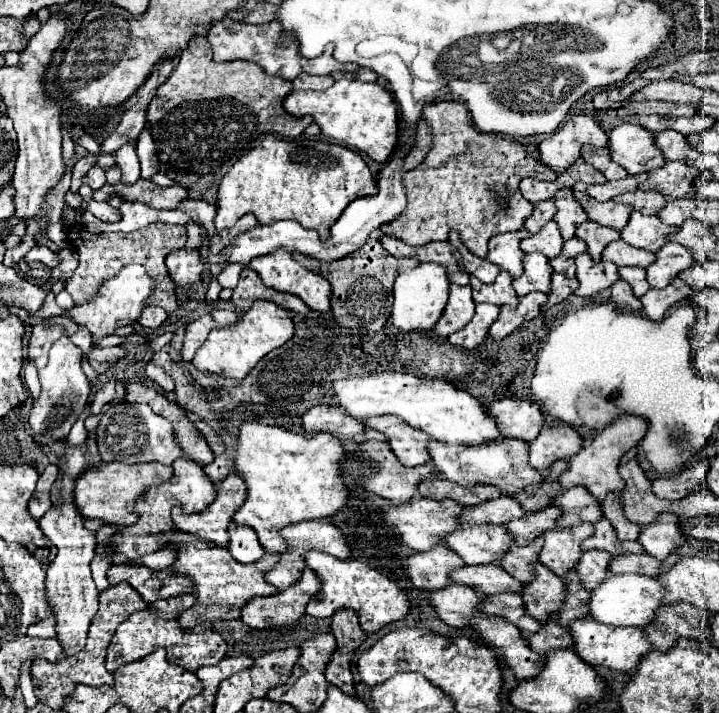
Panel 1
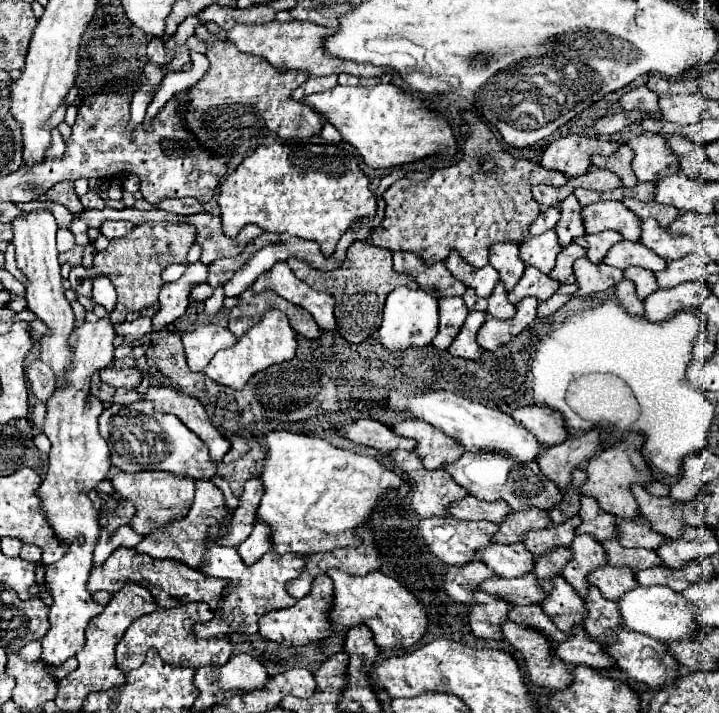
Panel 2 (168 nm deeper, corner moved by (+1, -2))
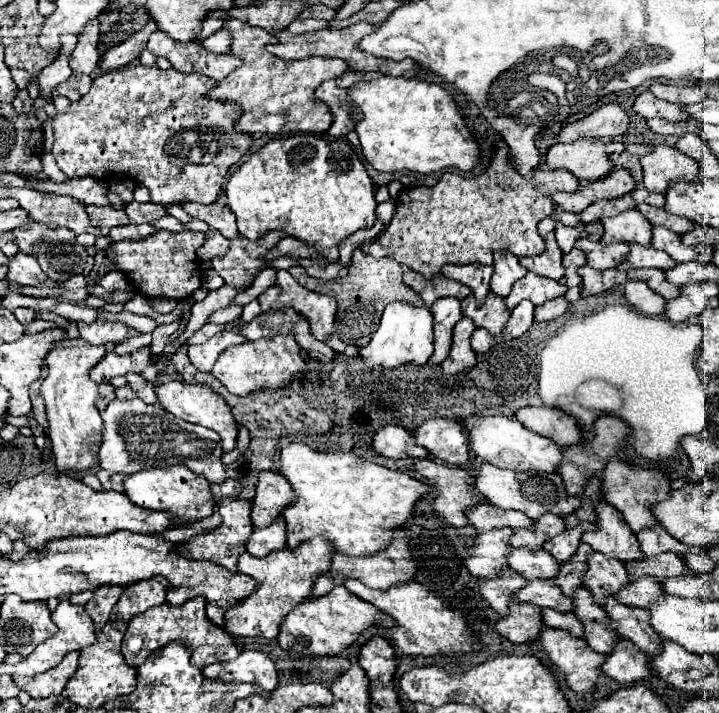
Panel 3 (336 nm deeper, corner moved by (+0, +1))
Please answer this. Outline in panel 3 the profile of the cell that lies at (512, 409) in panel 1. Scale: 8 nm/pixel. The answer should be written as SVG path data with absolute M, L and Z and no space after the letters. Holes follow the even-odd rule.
M525 406L525 408L519 408L515 416L525 428L551 438L561 448L581 442L581 432L577 428L575 418L557 408Z

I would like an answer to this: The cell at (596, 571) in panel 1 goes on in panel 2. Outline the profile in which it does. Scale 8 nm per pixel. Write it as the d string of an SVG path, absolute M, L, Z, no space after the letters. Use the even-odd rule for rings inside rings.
M606 565L602 569L592 571L588 581L590 581L590 585L598 587L600 593L610 601L620 599L620 595L632 591L632 587L638 585L634 569L614 567L614 565Z

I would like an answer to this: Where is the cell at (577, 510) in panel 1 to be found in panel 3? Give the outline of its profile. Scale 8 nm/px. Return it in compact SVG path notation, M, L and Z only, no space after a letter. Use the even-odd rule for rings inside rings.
M599 502L595 510L597 510L597 522L595 522L597 530L585 532L581 540L587 542L593 550L603 552L607 558L615 558L621 562L641 560L645 554L641 554L637 538L625 524L621 512L609 506L607 502Z

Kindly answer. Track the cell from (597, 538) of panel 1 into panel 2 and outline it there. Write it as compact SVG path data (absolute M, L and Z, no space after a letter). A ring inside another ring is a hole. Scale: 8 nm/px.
M604 541L602 547L608 553L608 563L616 567L648 569L648 567L662 565L662 559L652 549L626 549L618 541Z

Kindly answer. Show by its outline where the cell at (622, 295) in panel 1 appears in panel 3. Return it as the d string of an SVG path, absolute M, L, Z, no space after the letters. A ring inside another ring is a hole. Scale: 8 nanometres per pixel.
M629 280L625 284L625 298L643 316L661 316L665 310L665 298L657 296L643 280Z

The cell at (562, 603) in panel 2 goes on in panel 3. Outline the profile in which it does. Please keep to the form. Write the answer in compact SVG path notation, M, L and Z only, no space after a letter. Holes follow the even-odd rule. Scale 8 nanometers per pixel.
M579 586L573 596L573 610L577 620L583 624L583 640L595 652L607 652L609 644L617 640L613 636L613 628L609 628L609 620L605 620L605 610L593 600L593 594Z

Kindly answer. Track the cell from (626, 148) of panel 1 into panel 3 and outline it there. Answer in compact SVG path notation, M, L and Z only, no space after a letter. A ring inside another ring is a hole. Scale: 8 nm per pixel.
M655 144L649 154L641 158L643 186L649 192L665 194L675 180L695 180L697 164L667 144Z

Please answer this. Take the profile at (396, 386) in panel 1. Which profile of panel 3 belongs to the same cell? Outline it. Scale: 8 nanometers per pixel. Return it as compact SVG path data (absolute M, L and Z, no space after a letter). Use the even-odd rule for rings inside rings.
M471 414L461 420L465 430L469 432L469 446L471 450L501 468L509 468L515 472L525 472L525 470L535 470L535 472L555 472L557 462L561 462L561 452L563 448L557 446L553 440L533 434L525 426L519 424L519 420L509 418L509 416L477 416Z

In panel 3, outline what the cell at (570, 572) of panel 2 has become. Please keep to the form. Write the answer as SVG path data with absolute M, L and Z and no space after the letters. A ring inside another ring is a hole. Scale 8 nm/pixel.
M591 552L587 556L587 570L583 574L583 586L593 594L597 604L619 588L623 588L629 578L625 566L619 560L611 560L601 552Z

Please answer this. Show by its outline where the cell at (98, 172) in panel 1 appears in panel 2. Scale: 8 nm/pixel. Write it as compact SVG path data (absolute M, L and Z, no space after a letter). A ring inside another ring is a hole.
M88 191L86 195L82 195L80 201L86 209L104 209L104 201L94 191Z

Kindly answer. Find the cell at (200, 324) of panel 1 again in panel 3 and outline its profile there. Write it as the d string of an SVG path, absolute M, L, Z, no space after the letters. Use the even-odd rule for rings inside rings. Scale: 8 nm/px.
M223 330L199 346L189 346L189 360L193 362L193 366L197 370L211 372L217 356L223 350L227 350L229 346L235 346L235 344L243 344L243 342L245 342L245 338L239 332Z

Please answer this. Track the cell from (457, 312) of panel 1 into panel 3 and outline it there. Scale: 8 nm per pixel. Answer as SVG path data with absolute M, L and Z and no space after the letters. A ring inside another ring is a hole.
M441 298L433 302L431 312L435 316L435 352L429 358L429 362L441 364L449 354L453 342L453 328L463 318L463 312L457 298Z

